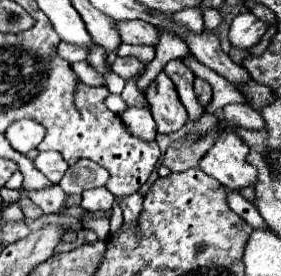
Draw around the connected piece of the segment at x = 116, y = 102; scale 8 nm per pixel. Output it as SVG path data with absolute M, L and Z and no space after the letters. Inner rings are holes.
M110 94L108 96L108 100L106 100L106 104L108 104L108 108L114 112L114 114L124 114L126 112L126 108L128 108L128 104L120 98L120 96L114 96L114 94Z

